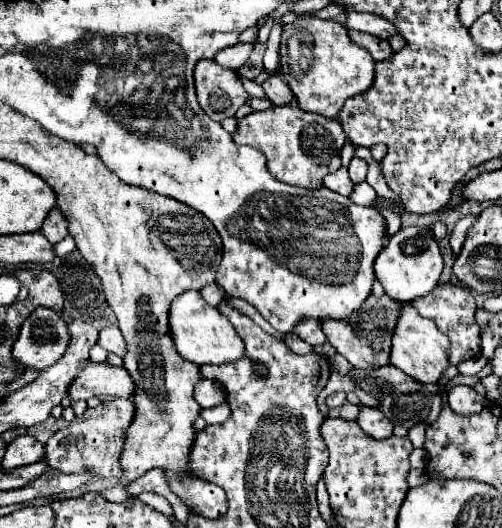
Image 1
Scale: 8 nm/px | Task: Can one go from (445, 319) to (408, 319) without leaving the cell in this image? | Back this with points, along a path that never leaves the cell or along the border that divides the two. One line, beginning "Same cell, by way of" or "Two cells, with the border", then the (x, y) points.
Two cells, with the border (413, 302), (416, 311), (422, 317), (434, 321), (436, 327), (450, 340), (448, 357), (450, 366)

